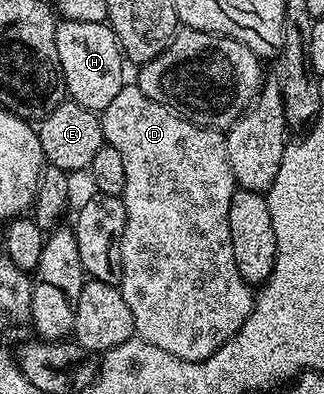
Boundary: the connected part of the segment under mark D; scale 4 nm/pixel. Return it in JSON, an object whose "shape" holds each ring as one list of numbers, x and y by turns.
{"shape":[[122,83,119,94,111,101,105,111,100,113,101,129,105,135,105,143,115,146,123,158,123,166,127,173,127,186,125,187,124,201,127,210,127,226,123,230,123,274,119,285,121,294,134,318,134,330,140,339,151,346,159,346,159,350,167,350,167,354,175,354,175,358,183,358,187,362,199,362,211,358,219,346,228,342,243,326,243,322,253,312,255,292,239,274,239,266,235,266,235,250,231,250,231,234,229,233,229,211,231,198,235,191,233,171,227,158,225,137,216,128,202,128,200,124,193,124,184,116,177,115,173,109,147,98,143,90,137,88,136,83]]}

